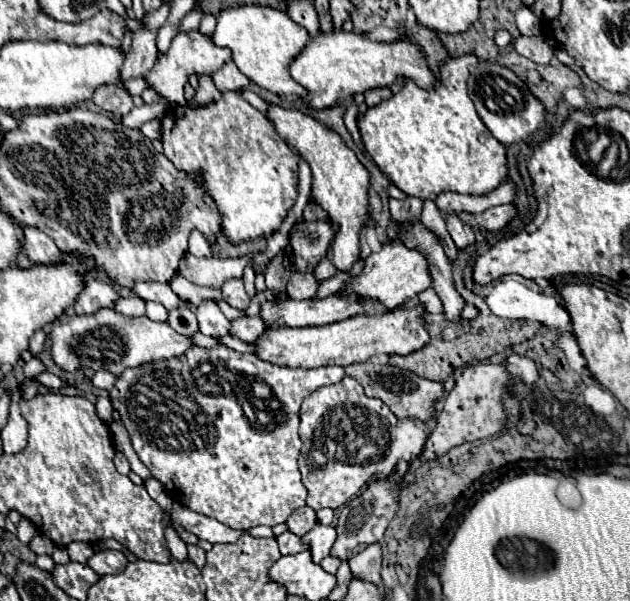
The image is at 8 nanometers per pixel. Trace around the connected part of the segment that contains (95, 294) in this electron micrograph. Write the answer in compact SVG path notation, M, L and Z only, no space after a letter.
M89 279L83 293L77 297L77 303L73 309L75 309L75 313L95 313L97 309L103 309L103 307L113 309L119 299L121 297L115 291L113 283Z

